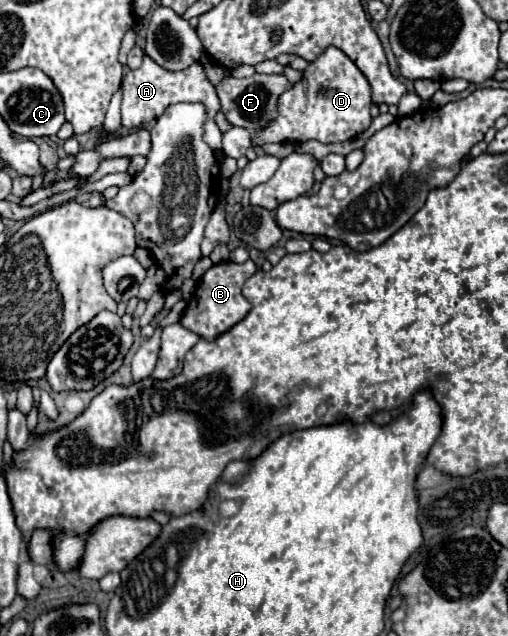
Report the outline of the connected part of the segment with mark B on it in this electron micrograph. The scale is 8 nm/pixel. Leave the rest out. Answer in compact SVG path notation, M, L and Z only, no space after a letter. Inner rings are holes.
M246 260L244 264L236 262L220 262L214 264L206 274L198 280L196 292L188 300L188 306L184 310L184 316L180 318L180 324L188 330L196 332L198 336L212 340L232 328L236 322L240 322L250 312L250 302L242 296L242 284L256 272L256 266L252 260Z

